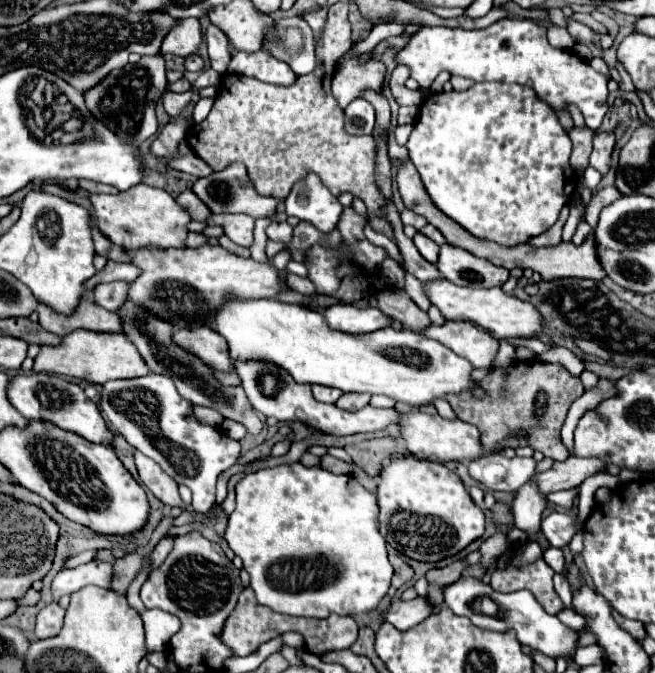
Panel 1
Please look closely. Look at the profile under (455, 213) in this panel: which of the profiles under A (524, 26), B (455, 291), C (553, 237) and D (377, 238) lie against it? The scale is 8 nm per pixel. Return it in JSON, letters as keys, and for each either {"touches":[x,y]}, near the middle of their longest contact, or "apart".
{"A":{"touches":[521,84]},"B":"apart","C":{"touches":[551,225]},"D":"apart"}

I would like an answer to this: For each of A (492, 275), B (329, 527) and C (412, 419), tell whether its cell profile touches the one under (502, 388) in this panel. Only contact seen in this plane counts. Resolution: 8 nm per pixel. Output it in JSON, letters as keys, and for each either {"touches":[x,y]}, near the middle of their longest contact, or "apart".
{"A":"apart","B":"apart","C":{"touches":[478,431]}}

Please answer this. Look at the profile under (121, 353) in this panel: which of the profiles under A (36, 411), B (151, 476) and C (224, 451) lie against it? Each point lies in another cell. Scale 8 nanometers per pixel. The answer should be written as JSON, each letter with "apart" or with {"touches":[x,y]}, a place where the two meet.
{"A":{"touches":[46,373]},"B":"apart","C":{"touches":[126,378]}}

